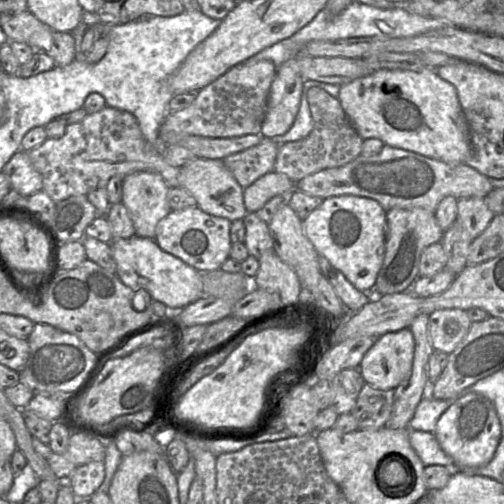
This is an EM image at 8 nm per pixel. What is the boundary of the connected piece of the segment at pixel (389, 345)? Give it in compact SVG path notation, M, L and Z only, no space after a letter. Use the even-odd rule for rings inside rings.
M409 328L389 332L376 340L358 369L365 383L394 391L411 374L414 350L414 336Z

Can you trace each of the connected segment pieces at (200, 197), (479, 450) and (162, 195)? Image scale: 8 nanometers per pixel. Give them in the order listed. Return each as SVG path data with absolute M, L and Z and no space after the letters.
M196 157L180 168L178 181L179 187L185 188L195 197L197 207L210 215L233 222L243 219L249 213L244 205L244 188L237 182L222 159Z
M470 392L459 397L440 417L434 435L442 450L453 460L453 468L476 469L494 457L501 438L501 424L493 403Z
M153 171L126 175L122 187L122 203L129 212L135 234L154 239L157 224L171 211L167 199L170 187L160 174Z

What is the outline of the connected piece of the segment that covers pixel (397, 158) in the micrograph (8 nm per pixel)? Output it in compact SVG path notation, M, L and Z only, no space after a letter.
M384 144L382 150L376 155L360 155L342 167L323 169L304 177L296 183L296 189L322 199L342 195L371 198L376 200L386 212L393 208L423 208L435 213L437 205L446 196L454 196L457 199L485 198L494 187L487 176L467 164L448 164L409 150Z

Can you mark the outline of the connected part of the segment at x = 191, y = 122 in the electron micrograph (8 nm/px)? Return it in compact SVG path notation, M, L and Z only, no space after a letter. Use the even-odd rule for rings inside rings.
M246 60L196 92L196 99L185 109L167 113L163 124L167 130L210 138L230 138L261 134L268 107L271 84L277 67L270 60Z

